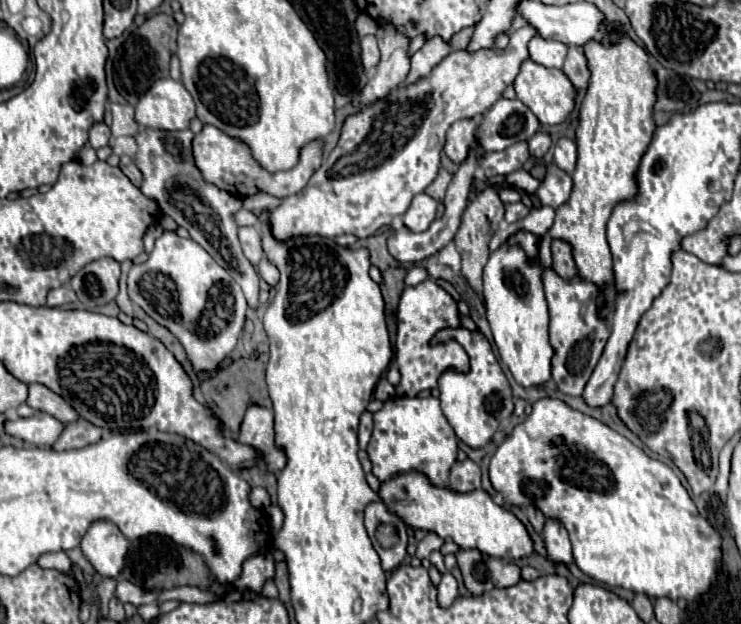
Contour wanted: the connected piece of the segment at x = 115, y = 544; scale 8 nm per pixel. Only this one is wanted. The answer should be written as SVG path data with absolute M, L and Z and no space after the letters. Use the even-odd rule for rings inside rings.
M109 520L91 522L89 530L81 538L83 554L101 576L119 576L127 556L127 548L129 540Z

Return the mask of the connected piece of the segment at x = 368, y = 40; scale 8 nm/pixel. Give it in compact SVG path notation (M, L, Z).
M365 36L361 38L361 62L365 72L369 72L371 68L375 68L379 64L381 52L379 52L379 44L375 36Z

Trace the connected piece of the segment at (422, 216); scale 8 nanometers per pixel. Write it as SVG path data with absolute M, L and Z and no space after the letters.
M417 194L413 198L409 210L405 212L403 222L409 230L423 232L435 220L435 212L437 212L437 202L427 194Z

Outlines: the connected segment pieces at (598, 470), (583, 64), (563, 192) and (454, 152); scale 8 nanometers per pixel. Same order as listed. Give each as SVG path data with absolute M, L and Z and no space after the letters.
M543 398L543 400L539 400L539 402L533 404L533 410L525 418L525 422L517 424L513 428L513 432L503 440L503 444L493 454L491 464L489 464L489 478L491 478L493 488L499 494L505 496L505 500L503 500L505 508L511 508L511 506L535 506L535 508L539 508L543 512L545 518L557 520L569 532L569 538L571 538L571 544L573 544L573 560L575 560L577 568L583 574L587 574L589 578L597 580L597 582L603 582L607 586L619 586L619 588L625 588L625 590L631 590L631 592L639 592L639 594L647 594L647 596L653 596L653 598L655 596L657 598L667 596L671 600L677 600L677 598L693 600L699 594L707 592L709 586L719 578L721 538L719 538L717 530L703 516L699 516L693 500L689 498L687 490L681 486L681 482L675 476L675 472L667 464L663 464L663 462L659 462L655 458L649 458L641 448L637 448L635 444L631 444L625 436L617 434L615 430L611 430L609 426L605 426L603 422L599 422L597 418L581 414L579 410L569 408L561 400Z
M571 46L563 64L563 72L571 78L577 90L585 90L591 78L591 70L587 64L587 58L579 46Z
M555 162L547 164L547 174L541 180L539 188L535 190L535 196L539 198L539 202L543 206L551 206L551 208L559 208L561 204L565 204L571 196L573 190L573 180L567 172L563 172L561 168L557 168Z
M463 118L451 124L445 134L445 152L453 162L463 162L475 140L475 128L481 118Z

